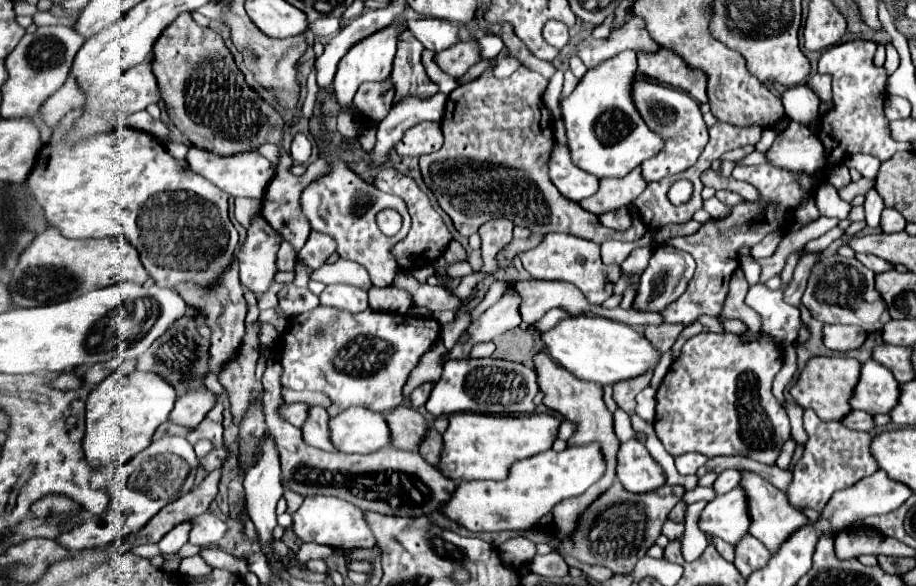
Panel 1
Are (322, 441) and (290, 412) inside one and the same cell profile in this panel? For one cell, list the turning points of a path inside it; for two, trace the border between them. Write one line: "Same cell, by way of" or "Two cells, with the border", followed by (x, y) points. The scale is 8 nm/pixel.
Two cells, with the border (300, 428), (304, 424), (304, 421), (307, 419), (307, 412), (309, 411), (309, 406)

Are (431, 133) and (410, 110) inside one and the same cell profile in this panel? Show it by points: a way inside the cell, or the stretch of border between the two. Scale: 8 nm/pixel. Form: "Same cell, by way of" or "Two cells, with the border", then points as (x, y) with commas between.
Two cells, with the border (395, 148), (410, 127), (414, 127), (414, 125), (422, 121), (441, 122)

